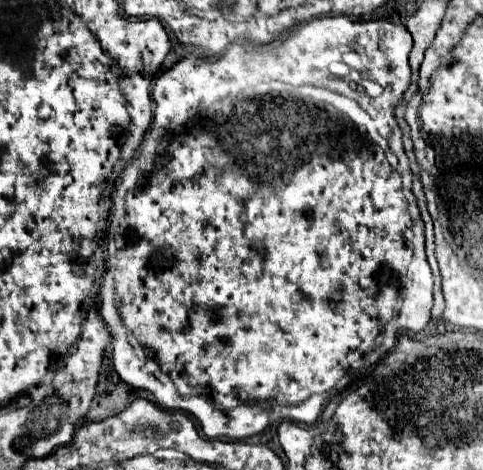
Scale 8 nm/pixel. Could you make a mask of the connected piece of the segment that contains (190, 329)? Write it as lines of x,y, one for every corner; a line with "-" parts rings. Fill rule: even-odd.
320,17
320,19
312,19
306,23
294,25
292,29
286,31
286,37
280,37
278,41
270,45
232,43
226,55
222,55
218,61
206,61
202,55
188,55
182,61
178,61
172,69
168,69
164,75
160,75
152,85
152,97
156,101
152,125
148,133
144,135
144,141
136,153
136,157
142,159
138,169
142,167
144,169
142,173
138,171
138,181
118,181
112,191
112,209
110,209
110,221
108,221
110,223
108,235
110,235
112,245
110,245
110,253
106,253
106,275
100,287
100,315
106,321
106,327
110,329
114,369
120,375
120,379
126,381
128,385
150,391
156,397
156,403
160,407
168,411
184,411
184,413
194,415
200,421
202,431
210,439
226,438
230,441
240,441
240,439
262,433
270,423
277,421
294,421
294,423
314,425
328,399
328,393
325,392
333,393
341,387
343,389
343,383
345,388
350,379
354,381
362,377
368,368
377,364
385,356
384,354
394,347
400,335
420,333
430,321
432,271
426,261
424,225
414,225
410,211
419,211
416,197
413,192
412,199
406,197
404,179
400,179
398,173
390,167
384,151
376,143
372,143
368,137
366,139
362,139
362,135
352,137
350,119
336,115
336,109
330,105
302,103
296,95
292,95
286,89
272,89
270,93
262,93
262,97
256,97
256,95
242,97
242,95
250,95
262,89
266,83
272,83
272,81
290,85
288,79
304,79
302,75
296,73
300,69
296,69
294,63
328,63
330,65
334,61
340,61
342,53
346,51
356,51
358,55
364,55
366,61
359,61
358,72
368,74
368,79
376,81
384,89
380,97
370,99
370,105
366,107
366,111
374,119
394,121
392,111
398,105
404,89
410,85
410,65
408,65
408,55
412,51
410,31
404,25
390,23
388,19
350,21
348,17
-
222,105
226,107
228,113
220,111
-
282,133
290,133
290,139
284,139
-
400,300
402,308
398,315
394,315
394,309
398,307
-
206,399
212,399
214,403
230,411
214,409
214,405
210,405
210,401

